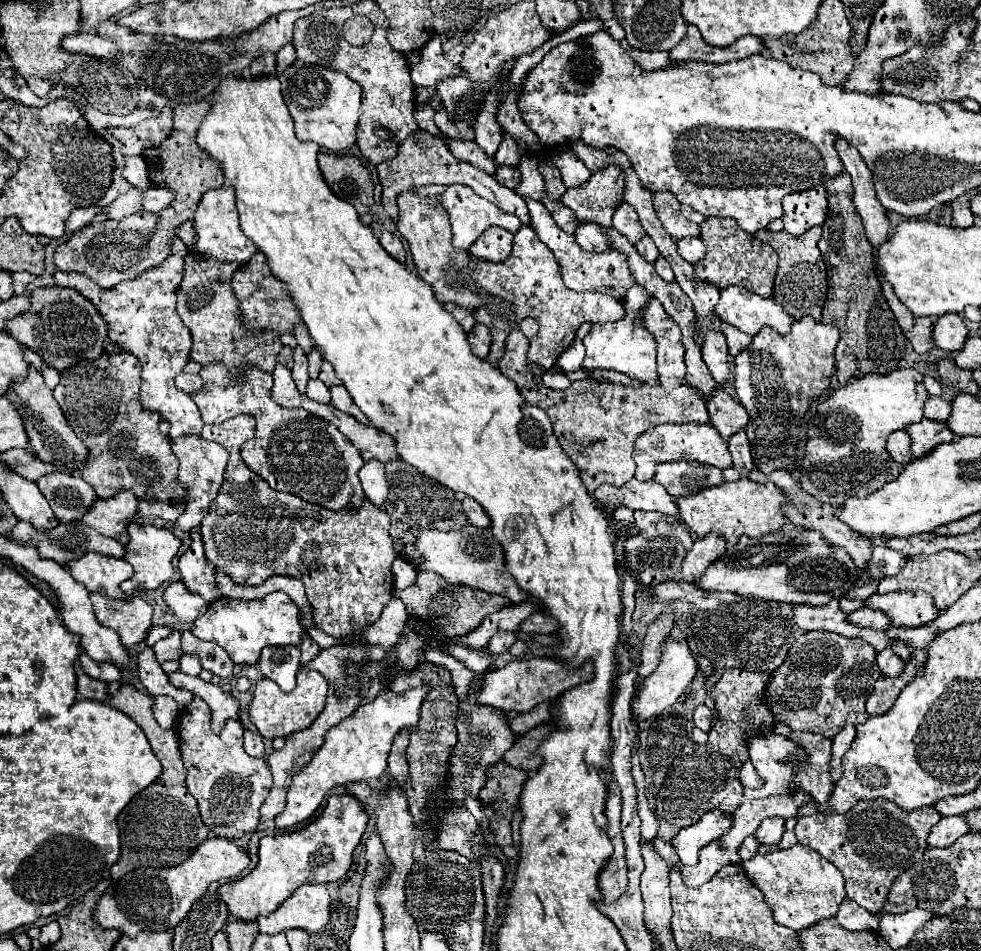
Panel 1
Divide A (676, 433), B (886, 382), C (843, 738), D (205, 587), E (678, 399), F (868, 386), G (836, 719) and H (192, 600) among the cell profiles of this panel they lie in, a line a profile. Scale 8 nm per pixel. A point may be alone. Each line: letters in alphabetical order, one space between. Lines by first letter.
A
B F
C
D
E
G
H

